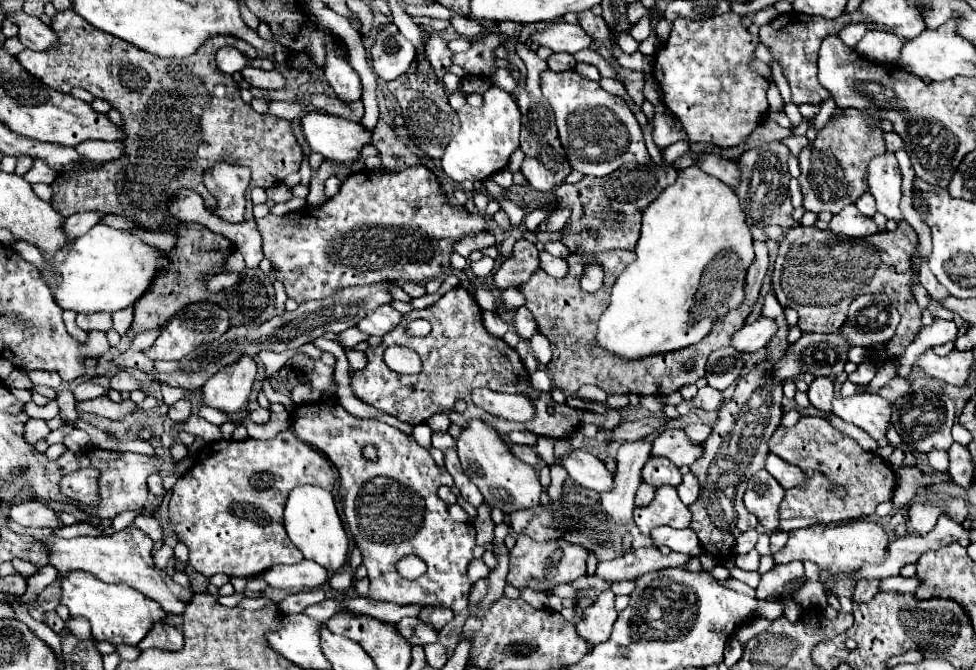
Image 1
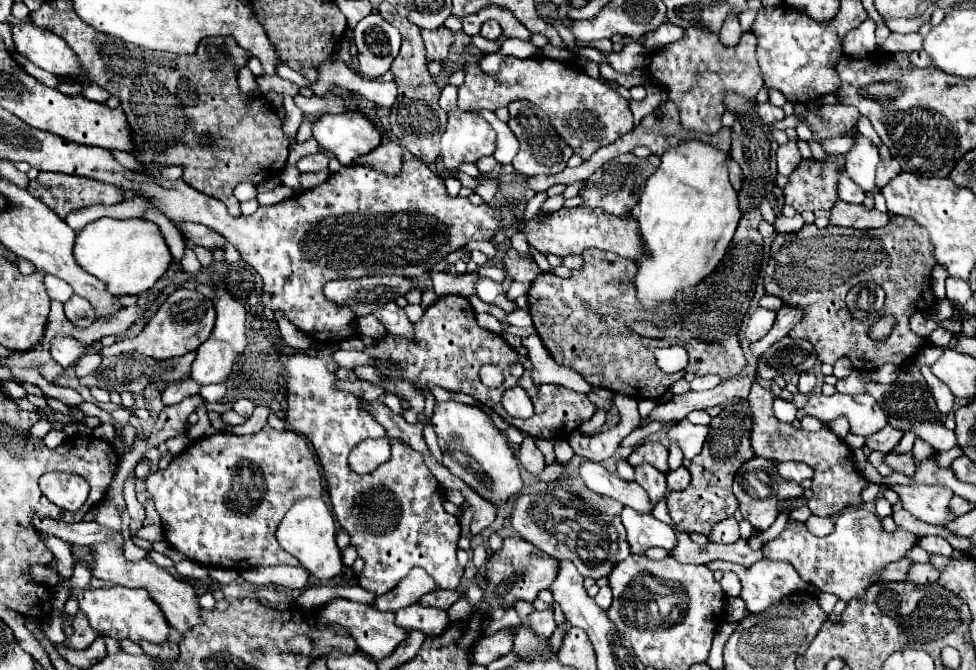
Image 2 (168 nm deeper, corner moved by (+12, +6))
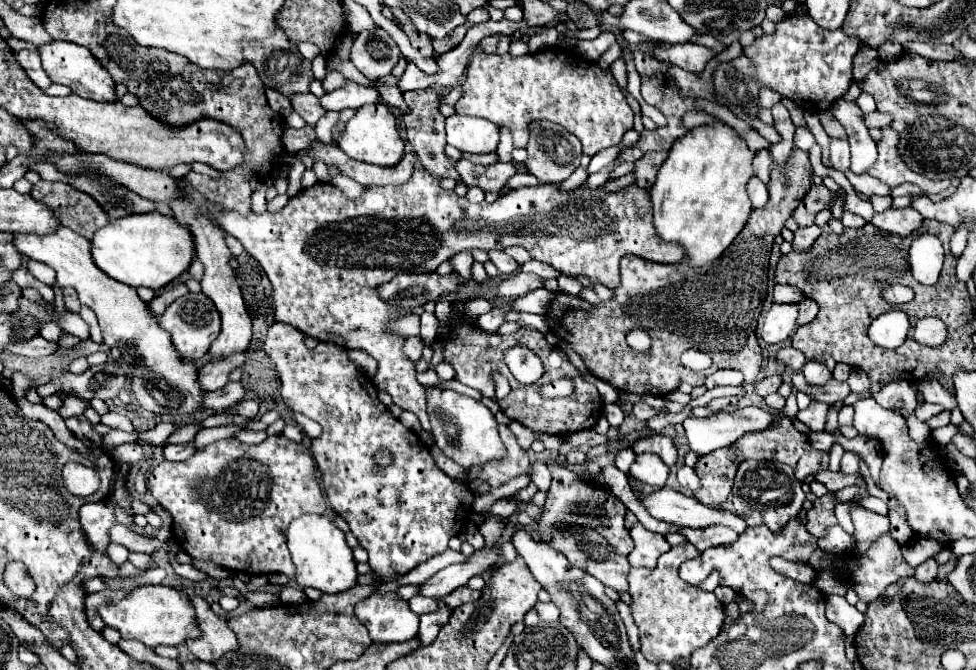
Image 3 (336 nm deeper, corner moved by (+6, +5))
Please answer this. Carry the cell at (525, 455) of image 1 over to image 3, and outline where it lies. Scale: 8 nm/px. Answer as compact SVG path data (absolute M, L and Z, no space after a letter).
M535 462L531 468L531 482L537 486L537 490L547 492L551 486L551 472L543 462Z

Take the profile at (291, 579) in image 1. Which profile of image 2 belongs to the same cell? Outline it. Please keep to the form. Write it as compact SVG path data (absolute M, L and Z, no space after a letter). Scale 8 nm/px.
M275 565L275 567L247 569L241 573L241 577L259 587L279 585L285 589L305 589L309 571L301 565Z

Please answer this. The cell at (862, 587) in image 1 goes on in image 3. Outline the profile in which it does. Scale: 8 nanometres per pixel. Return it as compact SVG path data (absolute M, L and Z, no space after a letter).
M929 558L929 560L925 560L923 564L917 566L915 578L919 582L933 582L937 578L937 568L939 568L939 564L935 562L935 558Z

